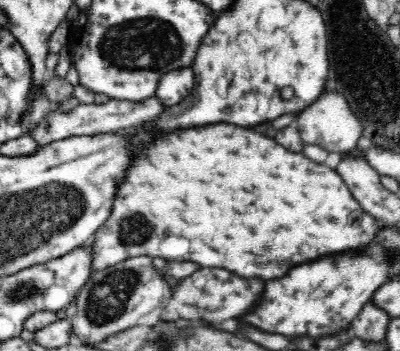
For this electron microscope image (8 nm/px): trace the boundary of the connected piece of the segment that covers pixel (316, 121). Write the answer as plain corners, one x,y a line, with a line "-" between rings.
321,94
311,106
298,113
296,118
298,131
304,143
316,144
327,152
351,150
361,138
363,127
354,112
351,112
343,94

